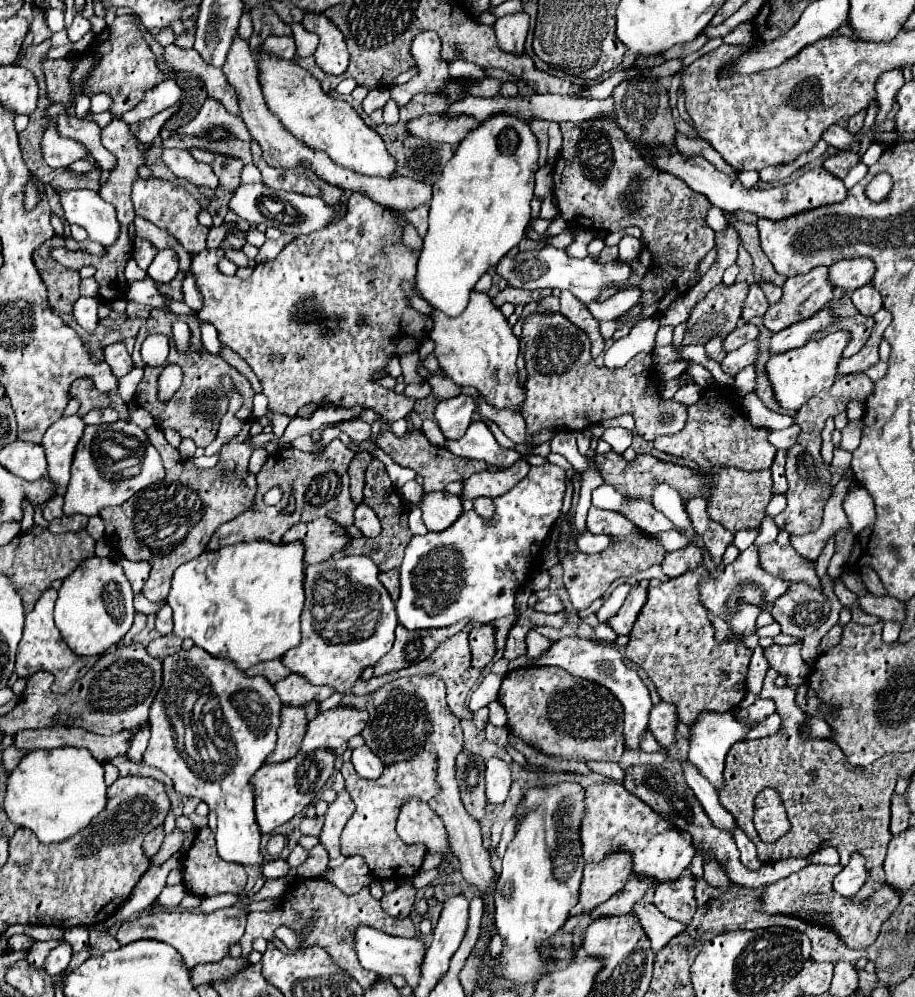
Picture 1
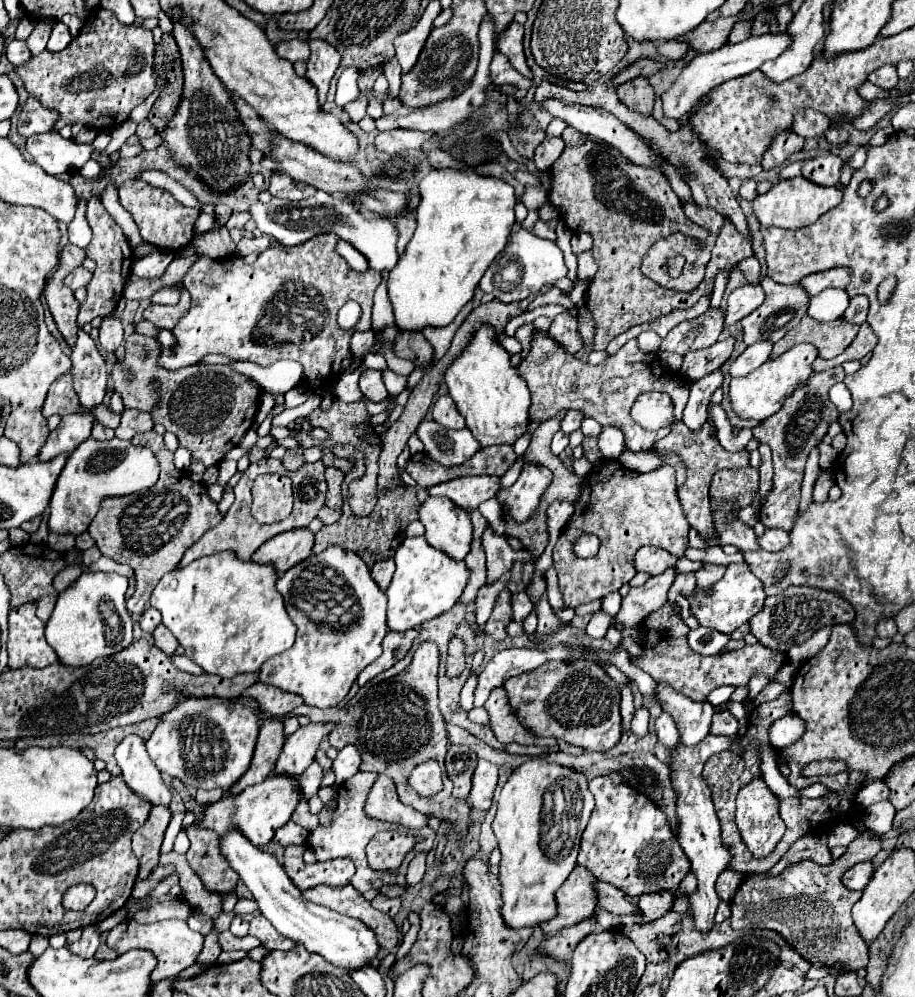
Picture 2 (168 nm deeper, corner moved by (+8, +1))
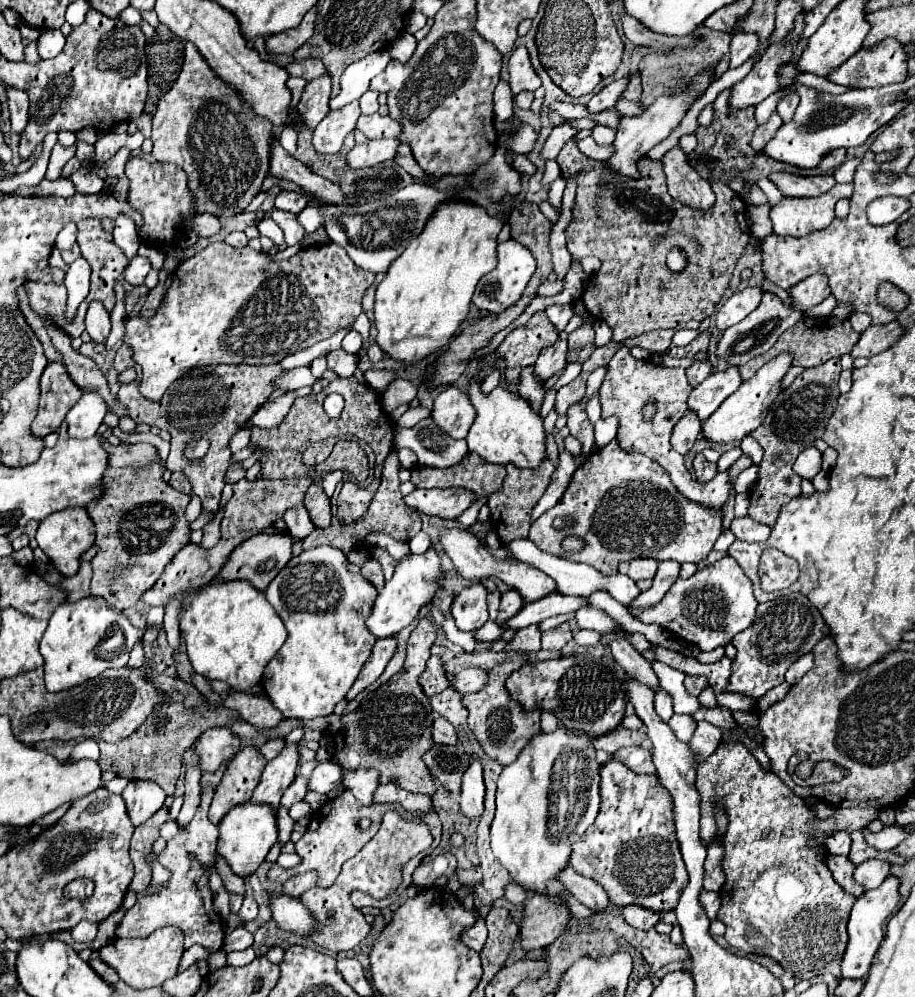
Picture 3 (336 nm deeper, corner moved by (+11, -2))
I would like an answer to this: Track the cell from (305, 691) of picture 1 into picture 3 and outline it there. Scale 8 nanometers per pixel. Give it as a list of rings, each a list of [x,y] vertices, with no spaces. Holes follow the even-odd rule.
[[[232,691],[226,701],[226,707],[240,711],[244,721],[260,727],[260,729],[272,729],[276,727],[284,715],[278,711],[266,695],[254,695],[254,693],[244,693],[244,691]]]

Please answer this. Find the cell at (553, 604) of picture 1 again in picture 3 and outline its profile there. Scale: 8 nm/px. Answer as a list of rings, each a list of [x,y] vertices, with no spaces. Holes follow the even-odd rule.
[[[510,589],[502,595],[502,603],[500,603],[500,613],[498,613],[498,619],[496,623],[504,625],[510,617],[514,617],[520,609],[522,609],[524,601],[522,601],[522,595],[516,591],[516,589]]]

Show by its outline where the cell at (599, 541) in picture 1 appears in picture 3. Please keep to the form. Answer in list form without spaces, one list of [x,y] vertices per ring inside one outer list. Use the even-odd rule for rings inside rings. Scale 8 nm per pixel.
[[[481,582],[470,583],[452,603],[450,615],[454,617],[458,629],[476,631],[488,621],[488,591]]]

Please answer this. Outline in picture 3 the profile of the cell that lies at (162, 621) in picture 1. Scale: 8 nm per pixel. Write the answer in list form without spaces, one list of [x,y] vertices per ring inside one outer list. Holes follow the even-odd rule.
[[[140,640],[132,648],[127,666],[140,667],[140,665],[143,665],[144,661],[145,661],[145,654],[142,648],[142,640]]]

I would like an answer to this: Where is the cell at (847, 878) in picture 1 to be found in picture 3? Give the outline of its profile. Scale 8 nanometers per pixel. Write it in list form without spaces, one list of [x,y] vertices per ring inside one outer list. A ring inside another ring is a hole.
[[[868,859],[854,869],[854,881],[866,891],[876,889],[890,875],[890,863],[880,859]]]

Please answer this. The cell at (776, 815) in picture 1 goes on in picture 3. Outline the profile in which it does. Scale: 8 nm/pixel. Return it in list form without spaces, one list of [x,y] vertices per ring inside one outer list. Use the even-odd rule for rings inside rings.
[[[722,741],[718,749],[698,765],[696,777],[698,791],[702,793],[702,841],[706,845],[714,837],[714,819],[712,805],[722,803],[730,815],[730,825],[724,833],[724,873],[726,887],[720,891],[722,907],[718,911],[718,919],[726,923],[726,941],[732,947],[738,947],[746,953],[760,953],[776,959],[786,971],[790,971],[796,979],[812,979],[824,973],[834,973],[834,977],[842,977],[840,963],[848,943],[848,915],[856,901],[854,895],[846,893],[832,877],[832,873],[824,861],[825,838],[834,831],[852,833],[867,826],[878,818],[878,809],[874,807],[854,806],[839,807],[832,818],[827,820],[812,817],[806,809],[804,801],[796,797],[774,773],[764,771],[760,763],[752,757],[752,753],[738,741]],[[809,839],[815,839],[820,846],[812,848]],[[810,851],[810,853],[806,853]],[[806,853],[806,855],[802,855]]]

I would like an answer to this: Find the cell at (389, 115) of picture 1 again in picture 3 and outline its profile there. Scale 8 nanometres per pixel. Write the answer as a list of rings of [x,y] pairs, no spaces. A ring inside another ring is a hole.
[[[366,91],[360,97],[360,109],[362,109],[362,115],[376,113],[378,111],[378,93],[376,91]]]

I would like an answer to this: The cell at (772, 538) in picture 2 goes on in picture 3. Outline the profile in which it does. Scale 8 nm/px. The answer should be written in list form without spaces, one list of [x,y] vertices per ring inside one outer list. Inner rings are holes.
[[[750,517],[734,519],[730,525],[730,531],[736,535],[736,539],[748,541],[748,543],[764,543],[770,537],[770,527],[758,525]]]

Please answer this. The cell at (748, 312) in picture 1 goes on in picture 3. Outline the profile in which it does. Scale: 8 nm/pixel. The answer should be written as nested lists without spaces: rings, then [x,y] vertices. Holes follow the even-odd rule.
[[[746,287],[734,295],[730,295],[724,305],[716,313],[716,325],[718,329],[728,329],[742,321],[750,311],[758,307],[762,299],[762,289],[760,287]]]

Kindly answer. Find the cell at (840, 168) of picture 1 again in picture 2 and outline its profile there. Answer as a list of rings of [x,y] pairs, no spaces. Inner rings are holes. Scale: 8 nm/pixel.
[[[833,154],[817,156],[813,160],[803,162],[801,176],[819,186],[835,186],[839,182],[841,166],[843,166],[843,160],[839,156],[833,156]]]

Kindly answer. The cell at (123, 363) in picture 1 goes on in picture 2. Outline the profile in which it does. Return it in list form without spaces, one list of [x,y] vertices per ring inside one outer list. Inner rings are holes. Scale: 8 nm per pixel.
[[[107,316],[103,318],[101,326],[99,326],[99,342],[107,352],[115,352],[121,342],[123,342],[123,328],[121,328],[121,320]]]

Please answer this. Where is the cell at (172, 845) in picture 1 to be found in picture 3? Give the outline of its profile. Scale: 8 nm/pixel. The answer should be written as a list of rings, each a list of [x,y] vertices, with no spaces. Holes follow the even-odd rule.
[[[246,801],[242,805],[232,807],[222,817],[222,821],[218,823],[218,831],[220,831],[218,853],[228,861],[234,873],[238,873],[240,877],[248,877],[258,869],[258,865],[264,861],[270,847],[276,843],[276,833],[278,833],[276,809],[270,805],[258,805],[258,803]]]

